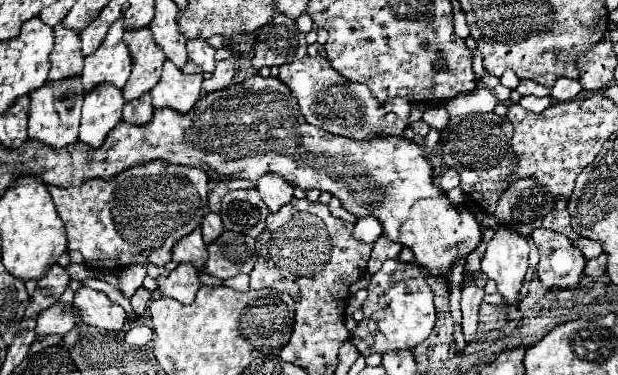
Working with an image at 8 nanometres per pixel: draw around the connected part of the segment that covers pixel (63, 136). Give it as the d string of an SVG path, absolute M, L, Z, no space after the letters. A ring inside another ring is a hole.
M80 76L66 78L54 84L44 84L42 88L30 94L30 116L28 116L28 134L32 140L38 140L54 150L66 148L78 142L80 126L80 108L82 108L82 82Z

